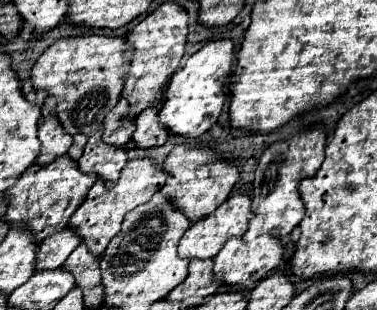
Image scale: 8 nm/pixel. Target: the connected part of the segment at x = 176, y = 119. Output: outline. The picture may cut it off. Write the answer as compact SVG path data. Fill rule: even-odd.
M213 39L207 41L197 53L193 53L187 63L177 69L171 77L171 83L165 91L165 105L161 111L161 121L169 125L171 133L185 137L199 137L209 131L225 105L225 83L233 67L233 41L231 39Z

